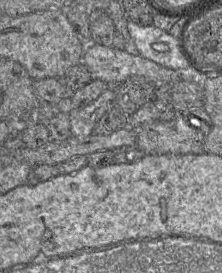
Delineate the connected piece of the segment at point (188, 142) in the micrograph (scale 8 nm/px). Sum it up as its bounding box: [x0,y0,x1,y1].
[134,113,205,154]

